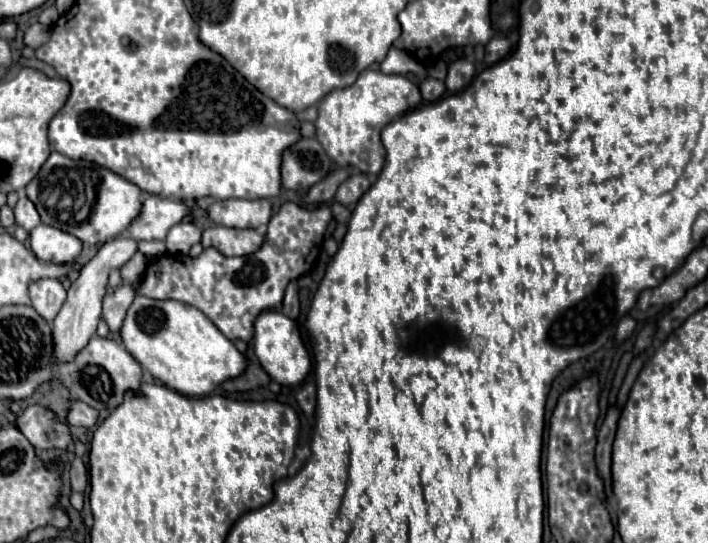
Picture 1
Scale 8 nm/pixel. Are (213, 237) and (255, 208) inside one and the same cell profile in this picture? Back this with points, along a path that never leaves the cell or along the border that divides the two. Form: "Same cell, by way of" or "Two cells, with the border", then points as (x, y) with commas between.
Two cells, with the border (212, 224), (225, 225), (225, 227), (234, 227), (235, 229), (261, 229)

